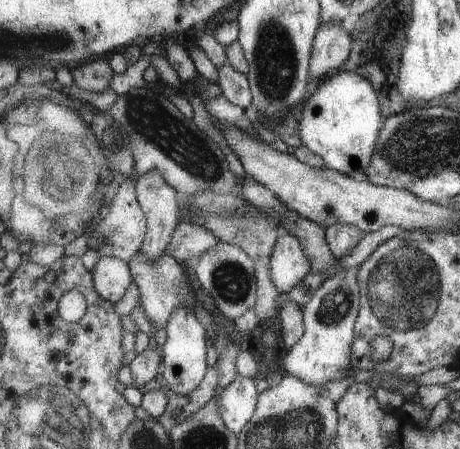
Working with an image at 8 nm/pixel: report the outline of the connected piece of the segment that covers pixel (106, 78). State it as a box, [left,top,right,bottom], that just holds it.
[72,59,115,92]

